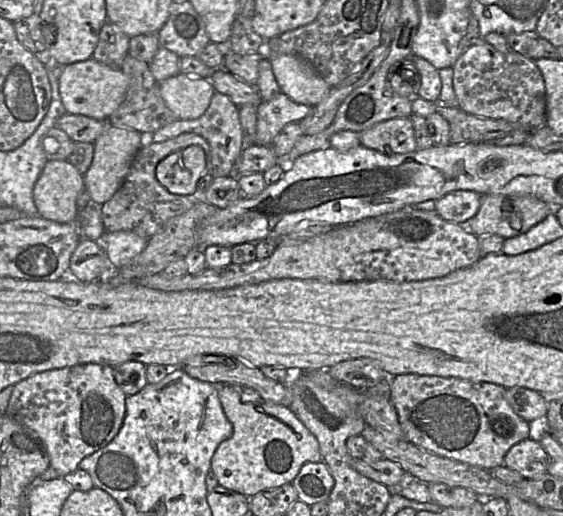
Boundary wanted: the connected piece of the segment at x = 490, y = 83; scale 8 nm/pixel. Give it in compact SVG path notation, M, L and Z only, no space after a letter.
M486 41L470 46L453 65L453 87L457 107L470 115L503 119L530 130L546 123L543 75L532 59L519 52L502 53Z

